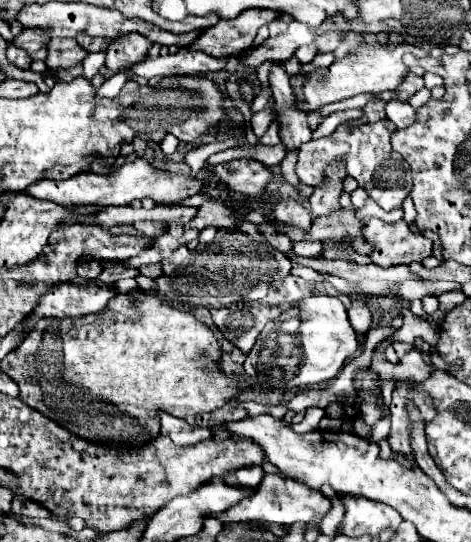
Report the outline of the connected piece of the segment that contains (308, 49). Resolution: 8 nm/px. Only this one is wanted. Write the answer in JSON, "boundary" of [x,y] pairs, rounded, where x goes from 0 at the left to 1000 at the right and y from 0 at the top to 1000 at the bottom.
{"boundary":[[[641,85],[641,89],[633,89],[633,92],[624,96],[624,103],[628,103],[641,118],[654,118],[654,114],[662,114],[662,107],[671,103],[671,96],[675,96],[671,85]]]}

